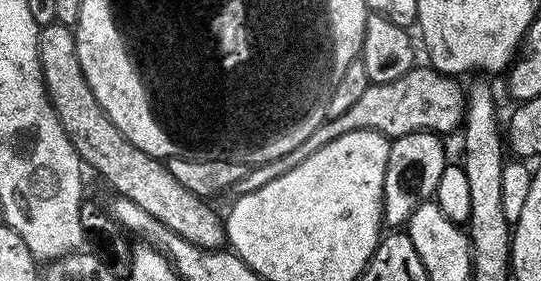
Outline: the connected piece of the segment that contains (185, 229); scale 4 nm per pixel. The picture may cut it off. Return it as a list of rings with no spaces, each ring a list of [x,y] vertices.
[[[58,21],[47,27],[40,27],[39,64],[43,70],[43,84],[47,87],[47,95],[55,106],[55,112],[69,141],[73,141],[73,149],[77,149],[80,159],[90,170],[92,167],[115,190],[114,194],[118,198],[133,201],[133,205],[141,205],[141,209],[145,209],[149,217],[157,217],[157,221],[177,233],[177,237],[185,237],[189,245],[217,251],[227,243],[224,216],[218,215],[208,200],[189,193],[185,185],[180,185],[173,178],[173,173],[169,173],[164,160],[154,159],[149,153],[137,149],[137,145],[133,145],[133,141],[129,141],[129,137],[125,137],[121,129],[117,129],[117,125],[109,121],[109,117],[93,97],[89,81],[85,81],[72,28]]]

